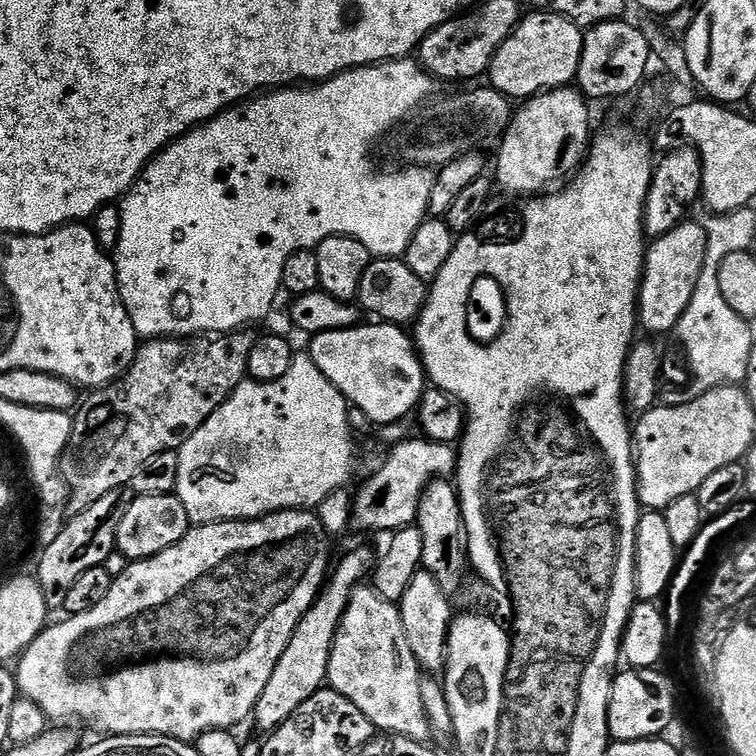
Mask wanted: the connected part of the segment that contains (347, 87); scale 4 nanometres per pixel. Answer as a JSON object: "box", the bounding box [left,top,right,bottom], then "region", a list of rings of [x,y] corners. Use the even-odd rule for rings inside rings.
{"box":[114,58,434,338],"region":[[[412,58],[385,60],[382,64],[351,68],[349,72],[339,72],[338,75],[315,86],[289,86],[241,102],[211,120],[204,121],[191,132],[185,132],[180,139],[173,140],[159,156],[149,160],[147,168],[140,174],[140,179],[128,189],[119,205],[120,237],[114,249],[116,287],[124,309],[128,312],[128,318],[136,328],[137,337],[187,338],[197,334],[231,334],[247,329],[252,326],[248,324],[262,319],[271,310],[276,295],[281,295],[288,259],[295,252],[315,249],[317,244],[331,236],[354,238],[362,242],[368,253],[376,258],[403,257],[410,246],[410,238],[414,238],[418,226],[426,219],[433,173],[419,166],[404,166],[401,172],[375,172],[368,161],[368,155],[372,152],[372,143],[383,132],[390,131],[400,119],[403,121],[409,114],[415,113],[433,95],[432,84],[434,85],[433,77]],[[242,242],[248,242],[248,256],[229,256],[229,248],[238,248]]]}

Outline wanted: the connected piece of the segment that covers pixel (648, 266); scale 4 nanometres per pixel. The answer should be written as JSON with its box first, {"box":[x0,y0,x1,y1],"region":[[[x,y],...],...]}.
{"box":[638,223,708,333],"region":[[[703,223],[679,224],[664,236],[657,236],[651,241],[644,257],[644,279],[640,282],[638,293],[638,324],[648,332],[671,333],[679,324],[702,274],[706,262],[706,242],[708,234]]]}

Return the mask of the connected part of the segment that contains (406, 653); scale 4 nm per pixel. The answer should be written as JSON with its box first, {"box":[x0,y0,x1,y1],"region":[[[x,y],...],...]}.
{"box":[327,586,430,741],"region":[[[368,586],[362,596],[362,606],[350,605],[345,610],[333,638],[329,654],[327,685],[331,691],[340,693],[361,710],[377,731],[389,735],[423,741],[430,730],[420,696],[422,674],[417,658],[410,650],[409,640],[402,626],[400,607],[395,601],[382,598],[375,587]]]}

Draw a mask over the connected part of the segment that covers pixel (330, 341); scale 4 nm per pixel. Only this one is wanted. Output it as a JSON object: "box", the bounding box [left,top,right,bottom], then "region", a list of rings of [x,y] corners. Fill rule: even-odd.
{"box":[306,322,426,426],"region":[[[361,322],[355,328],[342,330],[326,330],[317,332],[311,337],[312,345],[306,348],[307,355],[318,366],[345,400],[353,409],[356,408],[368,420],[373,420],[376,426],[399,425],[403,416],[417,411],[420,399],[424,397],[426,387],[426,373],[424,365],[420,363],[419,355],[411,335],[408,336],[403,327],[398,324],[383,322]]]}

